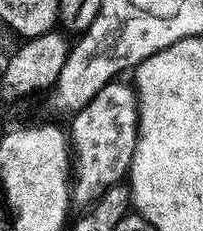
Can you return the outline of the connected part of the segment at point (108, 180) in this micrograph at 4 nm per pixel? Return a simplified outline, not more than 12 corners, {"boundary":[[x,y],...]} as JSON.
{"boundary":[[110,82],[72,113],[71,200],[129,175],[134,85]]}

